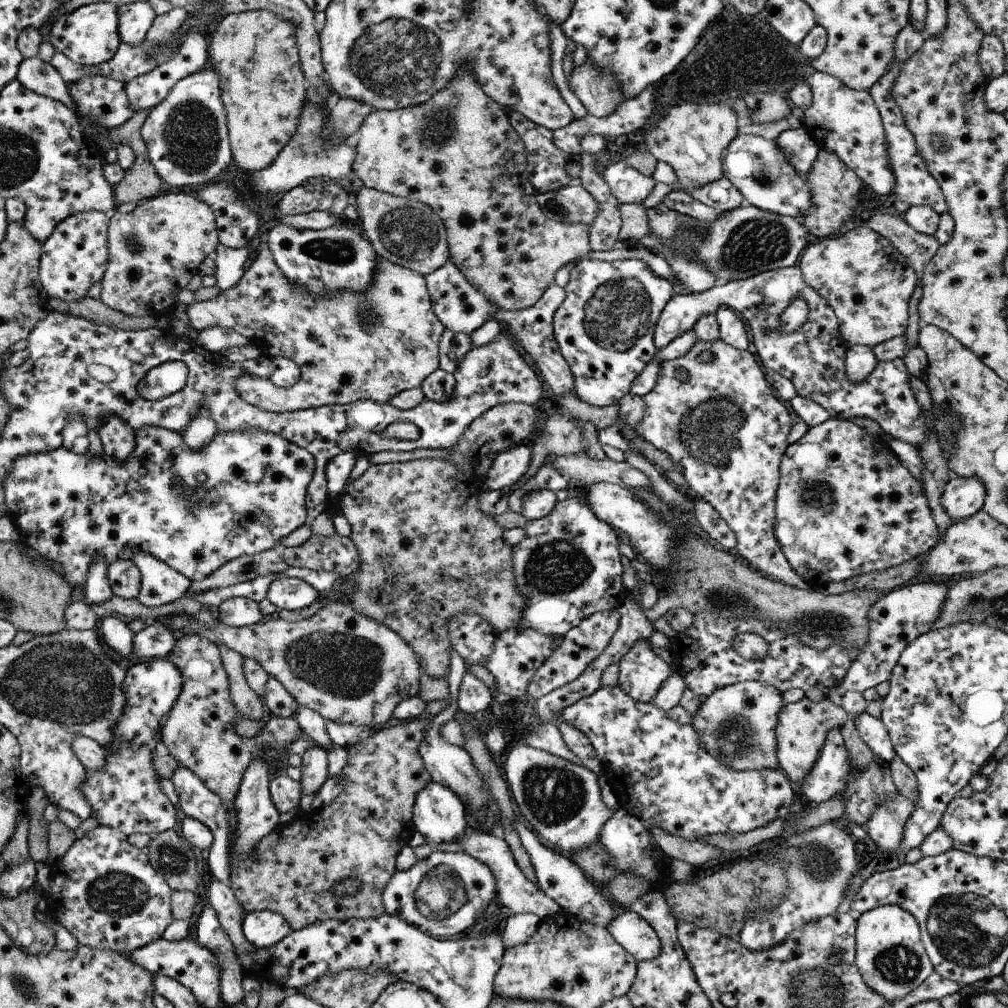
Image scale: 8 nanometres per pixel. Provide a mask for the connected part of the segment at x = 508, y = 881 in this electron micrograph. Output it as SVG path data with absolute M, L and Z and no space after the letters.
M468 829L467 833L456 842L464 848L464 853L468 853L482 864L488 865L488 868L492 870L494 880L496 880L496 896L500 900L499 902L512 910L514 914L532 913L541 919L545 919L561 911L561 906L557 902L554 902L546 893L540 890L537 884L530 882L522 874L522 870L518 868L518 864L514 861L514 855L512 855L510 847L508 847L501 834L482 834L482 832L474 832L472 829Z

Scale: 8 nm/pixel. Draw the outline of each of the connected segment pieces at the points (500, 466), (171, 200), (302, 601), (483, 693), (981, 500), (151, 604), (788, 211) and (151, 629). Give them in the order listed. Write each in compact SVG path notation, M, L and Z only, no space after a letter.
M527 441L518 446L496 454L488 476L485 476L485 488L496 490L504 486L516 484L528 472L532 460L533 441Z
M174 193L155 196L146 204L139 204L130 213L115 210L108 228L109 266L102 280L100 300L106 305L128 316L171 316L176 308L178 293L184 288L200 266L200 262L218 247L220 232L216 232L214 210L198 197Z
M280 575L272 580L266 592L268 600L278 609L289 611L302 609L310 606L318 599L318 591L314 590L310 584L296 577Z
M466 671L459 686L457 700L459 710L466 714L478 714L495 703L495 698L490 694L490 688L472 672Z
M953 476L944 488L942 508L954 521L963 521L974 516L983 508L986 500L986 488L978 478Z
M138 552L132 561L141 569L141 592L137 599L146 608L156 608L188 594L191 580L152 554Z
M738 134L726 148L722 158L724 178L742 193L745 204L774 214L792 216L802 223L806 212L814 208L812 192L806 177L798 176L790 160L776 146L776 141L766 140L760 135Z
M164 619L149 624L133 636L133 651L139 661L162 660L174 652L178 644L179 632L168 628Z

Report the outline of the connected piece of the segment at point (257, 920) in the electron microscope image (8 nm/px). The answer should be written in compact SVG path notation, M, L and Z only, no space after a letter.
M266 910L247 913L242 923L244 936L262 951L276 947L292 928L284 916Z

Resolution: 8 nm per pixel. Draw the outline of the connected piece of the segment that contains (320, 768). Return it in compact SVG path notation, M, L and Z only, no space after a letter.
M314 745L302 754L300 784L302 796L317 794L316 790L328 778L328 762L326 762L326 749Z

